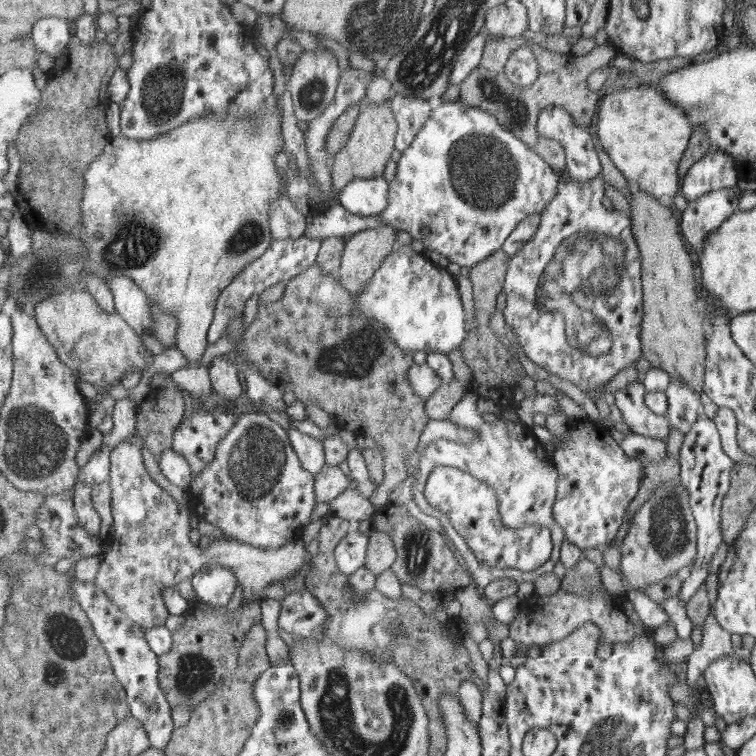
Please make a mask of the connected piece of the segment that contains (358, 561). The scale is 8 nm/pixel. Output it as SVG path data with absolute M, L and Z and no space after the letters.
M358 527L351 529L336 548L336 561L339 570L346 575L351 575L365 567L369 543L370 537L364 530Z

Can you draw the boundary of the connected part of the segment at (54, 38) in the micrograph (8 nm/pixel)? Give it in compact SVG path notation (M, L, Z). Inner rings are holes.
M49 17L38 20L32 30L31 37L38 53L44 52L51 57L62 55L65 46L69 44L69 26L67 20Z

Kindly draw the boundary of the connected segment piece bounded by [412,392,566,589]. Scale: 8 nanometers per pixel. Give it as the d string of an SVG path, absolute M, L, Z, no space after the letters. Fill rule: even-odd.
M467 392L462 400L454 406L449 420L459 426L476 430L478 432L477 441L467 445L451 442L451 440L439 439L430 442L423 449L422 455L416 462L418 470L416 472L416 481L412 486L414 506L415 509L423 511L424 515L433 515L441 519L447 537L454 541L461 556L464 556L464 560L474 577L474 585L478 588L482 589L489 586L489 584L499 578L510 578L511 580L516 580L519 584L523 584L523 582L537 582L541 574L553 572L553 568L560 561L563 543L566 539L565 529L559 526L558 521L554 517L554 502L558 499L559 488L558 468L552 460L547 459L544 444L535 436L533 427L527 427L520 420L511 422L499 419L489 422L486 416L479 415L479 412L477 412L477 408L475 407L476 399L476 394ZM440 467L460 468L465 472L472 473L479 480L483 480L489 486L495 488L500 500L500 516L507 528L525 528L525 526L529 525L544 525L548 529L551 529L554 551L550 559L539 567L537 571L522 571L513 567L494 567L493 565L487 565L482 563L482 560L476 556L474 550L463 548L461 542L463 542L464 538L461 538L461 535L454 528L447 515L426 500L425 489L427 481L431 473Z

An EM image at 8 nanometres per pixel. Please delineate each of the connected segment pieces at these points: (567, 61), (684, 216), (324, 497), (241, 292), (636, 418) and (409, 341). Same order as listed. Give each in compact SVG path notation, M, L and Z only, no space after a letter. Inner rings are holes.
M502 37L488 40L484 48L484 55L479 66L460 85L460 100L473 107L482 108L498 116L504 126L509 127L521 140L526 141L535 152L541 154L545 161L556 171L567 169L566 148L559 139L549 139L539 132L539 117L543 109L550 106L563 107L573 116L578 126L593 126L602 96L600 92L589 90L587 78L593 70L609 64L617 50L609 47L609 38L602 45L594 47L589 54L575 56L568 52L562 54L539 44L530 42L526 37ZM531 45L535 48L536 57L540 64L540 77L532 86L519 86L507 76L506 64L510 56L520 47Z
M721 188L719 191L715 192L707 192L707 195L704 195L702 199L696 199L693 201L689 201L688 204L686 205L686 208L682 210L681 214L681 222L679 222L679 232L683 232L683 240L687 240L688 246L692 248L693 250L693 255L696 256L698 260L698 256L701 255L701 250L702 250L702 244L706 242L704 238L706 236L709 236L713 231L716 231L731 215L733 215L733 212L737 210L737 196L735 196L735 192L731 190L731 188Z
M326 465L316 477L316 493L319 502L331 503L342 492L354 490L353 480L339 468L339 466Z
M303 236L299 239L276 240L273 239L267 252L259 259L252 262L245 270L241 271L235 280L225 288L216 307L214 323L208 332L208 340L213 343L226 334L230 322L239 315L243 315L247 300L253 295L259 296L269 286L275 286L277 282L289 282L297 275L301 275L310 266L318 262L322 240L310 240Z
M638 380L633 381L615 393L615 404L621 410L630 431L667 441L671 432L670 420L668 417L655 414L647 406L647 393L645 384Z
M410 245L400 246L387 256L382 266L371 277L370 283L366 285L359 296L354 296L355 305L362 311L362 316L366 316L369 320L378 320L390 332L394 343L403 350L413 352L423 350L426 353L437 352L446 355L451 350L461 348L467 338L469 333L465 324L467 320L461 294L457 288L460 285L456 278L449 274L447 267L442 268L431 262L423 251L417 252Z

